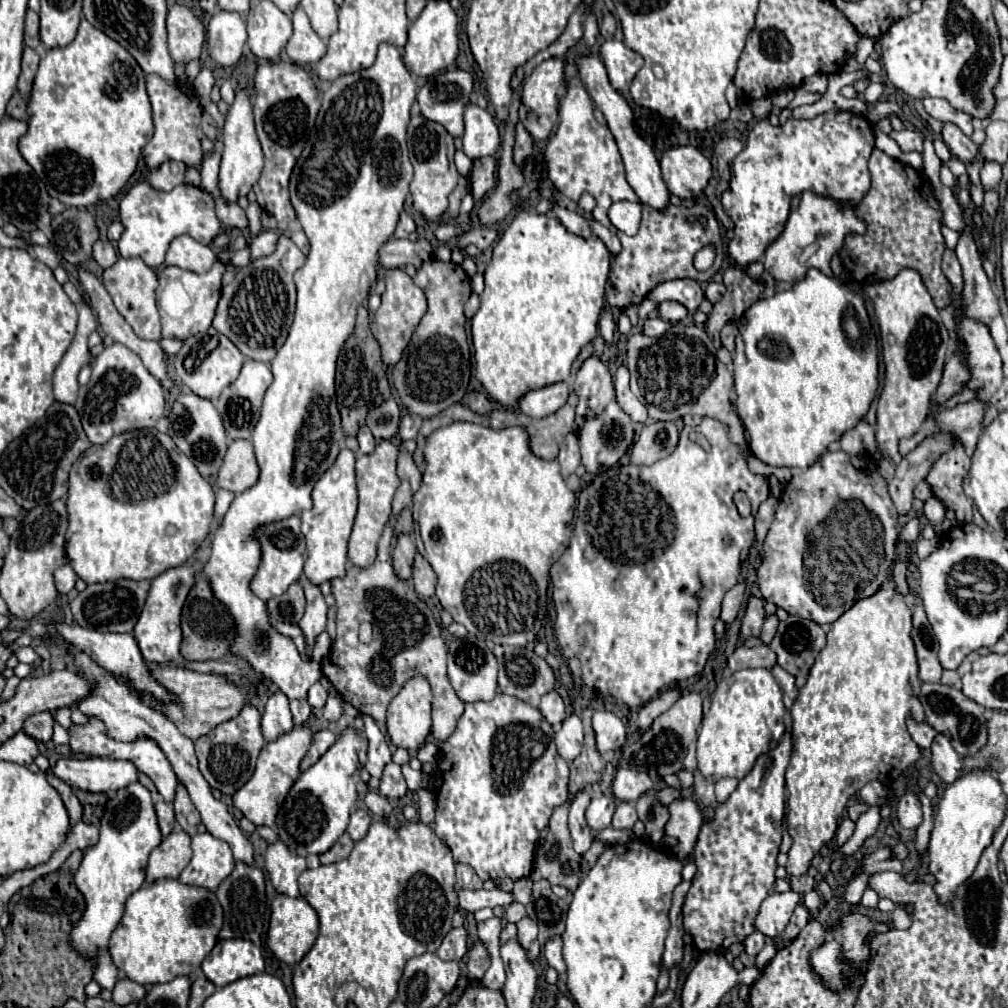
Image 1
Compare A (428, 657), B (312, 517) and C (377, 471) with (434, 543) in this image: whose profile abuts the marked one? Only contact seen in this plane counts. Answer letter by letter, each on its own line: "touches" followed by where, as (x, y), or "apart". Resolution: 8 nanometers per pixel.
A: touches (417, 489)
B: apart
C: apart

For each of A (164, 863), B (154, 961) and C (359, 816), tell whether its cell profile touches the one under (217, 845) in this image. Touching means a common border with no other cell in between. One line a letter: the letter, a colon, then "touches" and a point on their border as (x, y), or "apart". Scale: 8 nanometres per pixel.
A: touches (190, 858)
B: touches (195, 885)
C: apart

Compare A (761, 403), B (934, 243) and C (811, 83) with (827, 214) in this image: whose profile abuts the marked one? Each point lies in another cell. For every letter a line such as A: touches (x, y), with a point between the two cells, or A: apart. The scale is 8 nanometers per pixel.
A: touches (806, 272)
B: touches (854, 232)
C: apart

